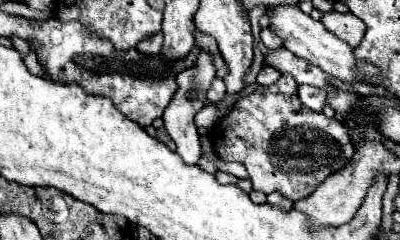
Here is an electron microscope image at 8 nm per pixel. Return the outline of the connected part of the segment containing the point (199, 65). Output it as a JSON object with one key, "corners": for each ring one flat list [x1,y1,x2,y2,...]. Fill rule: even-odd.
{"corners":[[201,51,199,59,195,61,195,67,185,69,183,73,179,73,179,77,177,77,179,89,177,89,175,97,171,99,171,103,167,105,165,113,163,113,165,129,167,129,169,137,175,141,179,157,183,157,183,161,185,161,187,165,195,165,195,163,199,161,199,157,201,157,201,137,199,137,199,133,197,133,197,125,195,125,193,117,195,117,195,113,205,105,205,101,207,101,205,93,207,93,207,89,209,89,209,85,211,85,213,79,215,79,213,57,211,57,209,53,205,53,205,51]]}

